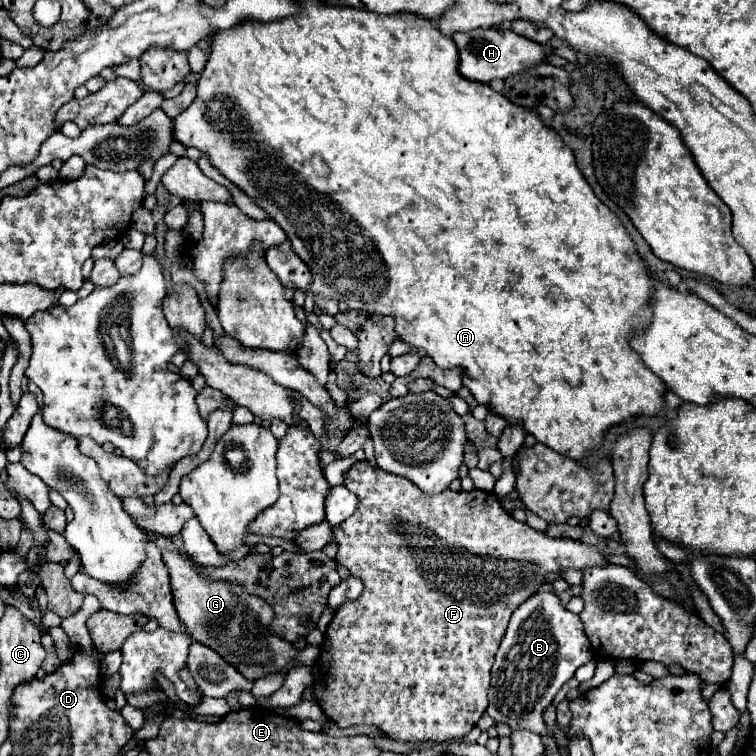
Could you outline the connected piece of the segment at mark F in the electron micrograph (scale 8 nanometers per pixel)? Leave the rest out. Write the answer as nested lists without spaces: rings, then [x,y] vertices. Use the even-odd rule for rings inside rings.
[[[366,460],[356,462],[350,466],[344,478],[344,486],[358,498],[358,510],[344,520],[344,524],[334,526],[334,538],[338,542],[338,554],[336,562],[344,568],[350,570],[352,576],[360,578],[364,582],[364,592],[360,600],[356,602],[346,602],[336,614],[334,620],[330,622],[326,630],[324,644],[320,648],[320,658],[314,664],[314,674],[316,674],[316,688],[314,696],[322,708],[322,712],[334,720],[340,728],[356,726],[356,724],[374,724],[378,726],[384,734],[388,734],[392,740],[400,742],[420,742],[420,740],[432,740],[432,742],[442,742],[454,736],[466,736],[480,716],[486,712],[488,706],[488,686],[490,686],[490,668],[494,662],[494,654],[500,646],[500,640],[506,632],[508,620],[512,612],[528,600],[532,594],[538,592],[542,586],[542,580],[550,572],[558,570],[584,570],[584,568],[594,568],[594,566],[606,566],[606,560],[602,552],[596,546],[588,546],[576,540],[568,538],[548,538],[544,532],[538,532],[530,528],[528,524],[522,524],[510,516],[508,510],[500,504],[498,496],[494,492],[484,492],[484,490],[472,490],[472,492],[454,492],[454,490],[444,490],[440,494],[426,494],[416,488],[410,480],[404,480],[402,476],[392,476],[390,472],[384,472],[376,466],[370,466]],[[494,580],[510,580],[510,584],[494,584]]]

